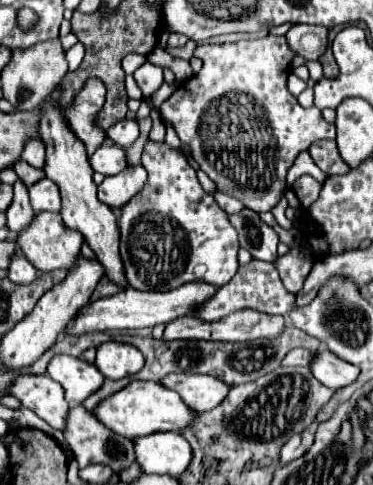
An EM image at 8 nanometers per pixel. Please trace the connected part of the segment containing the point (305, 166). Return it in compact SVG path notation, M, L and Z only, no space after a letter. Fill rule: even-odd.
M307 150L301 152L301 154L297 156L297 160L295 160L295 164L291 166L291 170L289 170L289 174L287 174L287 184L293 184L293 182L295 182L299 176L303 176L303 174L309 174L309 176L313 176L313 178L319 180L319 182L323 182L323 180L327 178L327 174L321 172L321 168L313 162L313 158L309 156Z

